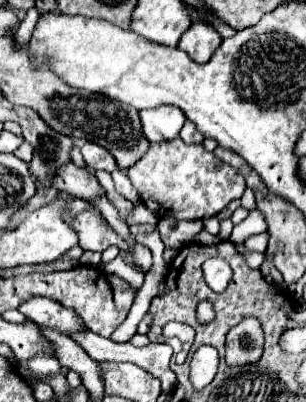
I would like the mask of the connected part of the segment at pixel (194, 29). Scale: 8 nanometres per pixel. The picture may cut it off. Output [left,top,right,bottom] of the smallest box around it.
[178,21,222,63]

